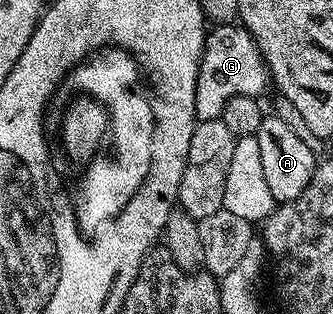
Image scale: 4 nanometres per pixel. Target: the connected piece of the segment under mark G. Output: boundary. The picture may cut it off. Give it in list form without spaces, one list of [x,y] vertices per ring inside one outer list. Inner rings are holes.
[[[226,21],[209,32],[206,36],[202,64],[196,85],[197,118],[221,119],[224,105],[233,95],[261,96],[266,83],[271,82],[270,72],[262,60],[260,49],[246,28],[234,21]]]

